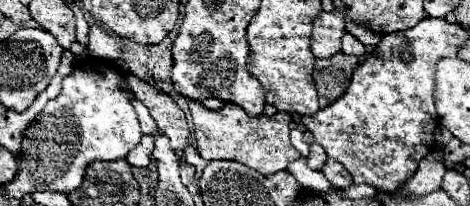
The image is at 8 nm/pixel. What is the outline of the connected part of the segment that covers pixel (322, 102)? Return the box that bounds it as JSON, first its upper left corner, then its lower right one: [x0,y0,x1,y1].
[313,53,359,107]

